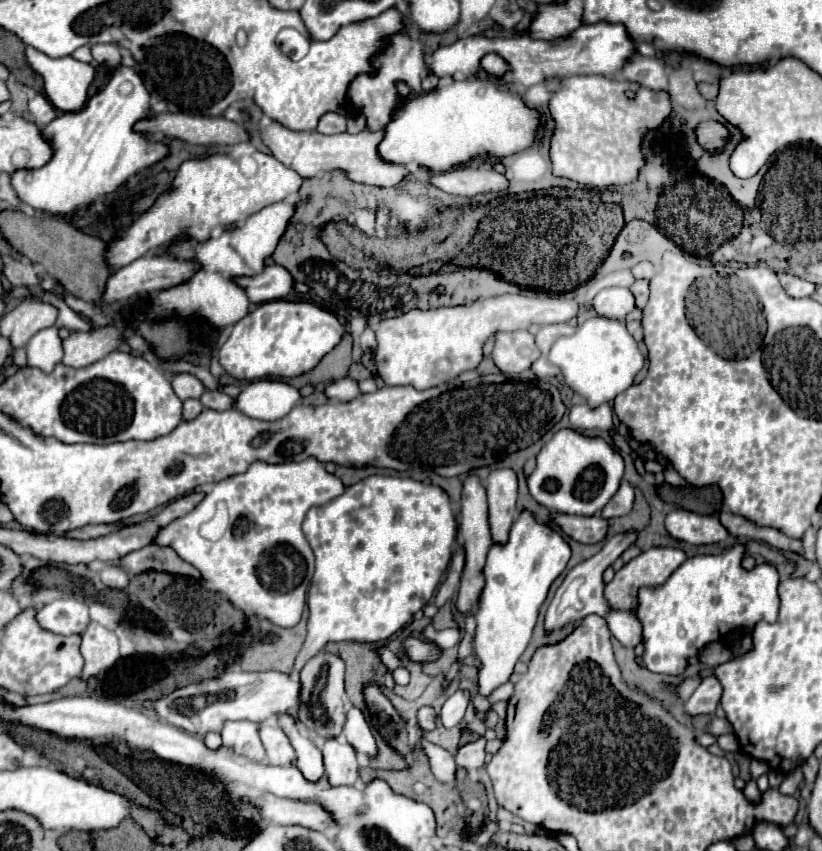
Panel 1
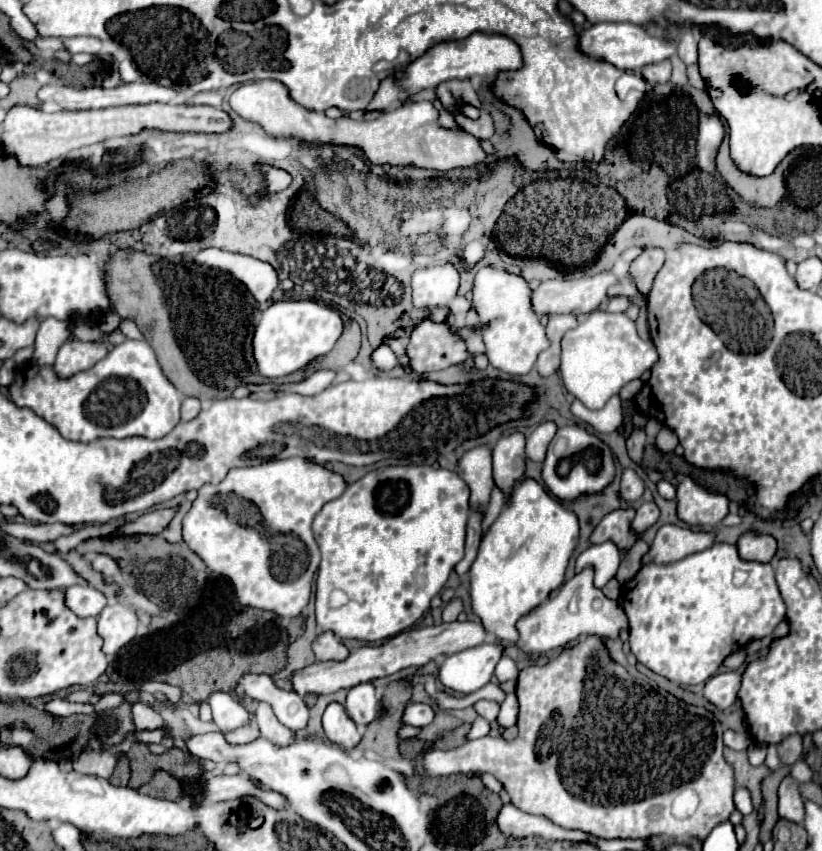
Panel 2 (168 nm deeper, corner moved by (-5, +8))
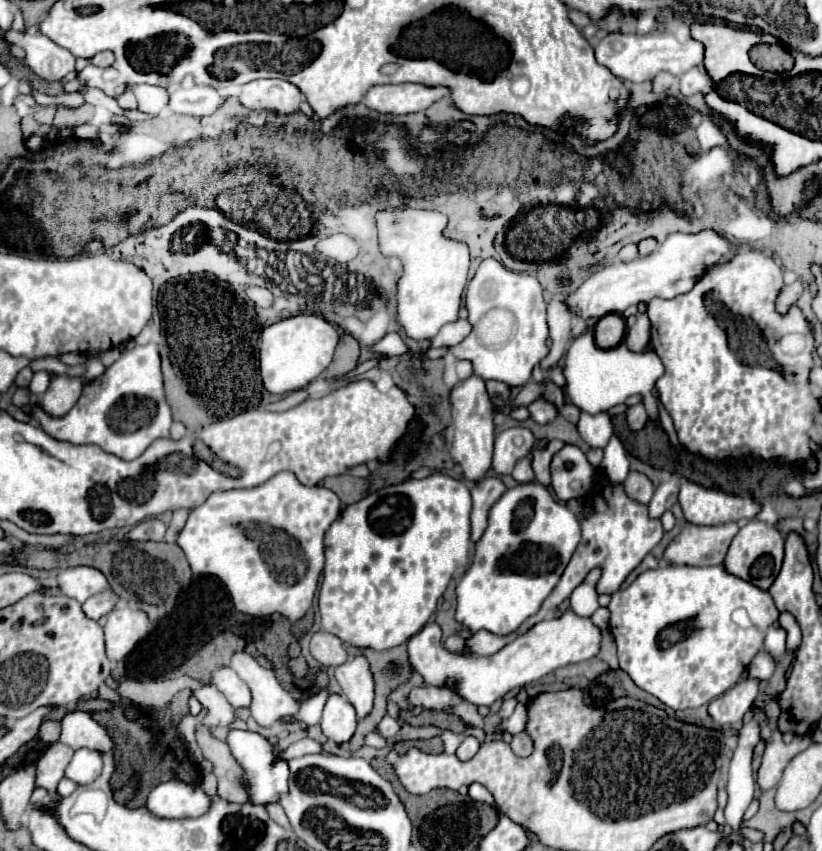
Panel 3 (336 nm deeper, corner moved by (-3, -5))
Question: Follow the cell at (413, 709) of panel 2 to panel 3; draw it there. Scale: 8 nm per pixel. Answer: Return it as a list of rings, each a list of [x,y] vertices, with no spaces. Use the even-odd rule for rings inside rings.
[[[385,716],[385,718],[379,722],[379,726],[377,726],[377,732],[379,732],[383,738],[393,738],[393,736],[397,734],[397,730],[399,730],[399,722],[397,722],[395,718],[391,718],[391,716]]]

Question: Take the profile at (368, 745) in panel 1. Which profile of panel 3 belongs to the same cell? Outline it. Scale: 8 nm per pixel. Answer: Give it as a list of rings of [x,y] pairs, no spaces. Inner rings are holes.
[[[353,656],[335,668],[343,696],[355,706],[357,718],[365,718],[373,706],[373,676],[365,656]]]

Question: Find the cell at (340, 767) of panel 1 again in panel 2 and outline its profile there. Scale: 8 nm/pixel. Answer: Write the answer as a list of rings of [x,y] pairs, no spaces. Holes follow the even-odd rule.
[[[331,703],[323,713],[323,729],[325,737],[335,743],[343,745],[345,749],[353,749],[361,741],[361,731],[357,725],[347,717],[343,705]]]

